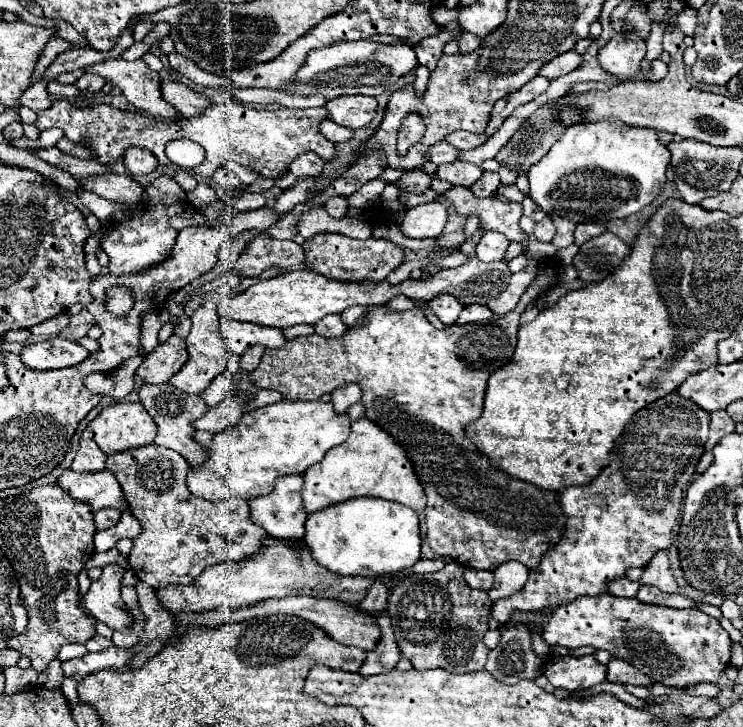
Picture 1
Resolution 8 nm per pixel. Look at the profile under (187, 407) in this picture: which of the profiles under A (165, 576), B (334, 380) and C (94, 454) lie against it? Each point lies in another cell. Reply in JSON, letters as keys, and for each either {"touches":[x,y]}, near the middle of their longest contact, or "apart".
{"A":{"touches":[175,452]},"B":"apart","C":"apart"}

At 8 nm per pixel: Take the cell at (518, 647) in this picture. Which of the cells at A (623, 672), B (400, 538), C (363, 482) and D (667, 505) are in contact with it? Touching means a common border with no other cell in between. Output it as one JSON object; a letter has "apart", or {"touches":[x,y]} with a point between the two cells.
{"A":"apart","B":"apart","C":"apart","D":{"touches":[505,623]}}

